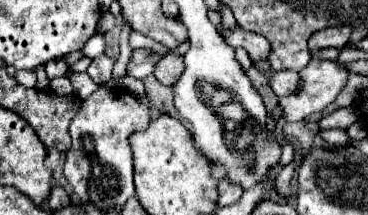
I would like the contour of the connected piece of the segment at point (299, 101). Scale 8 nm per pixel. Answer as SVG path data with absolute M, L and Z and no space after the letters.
M311 59L309 65L299 71L297 91L287 97L279 97L285 121L301 121L303 117L321 113L345 87L347 75L349 73L335 61Z

